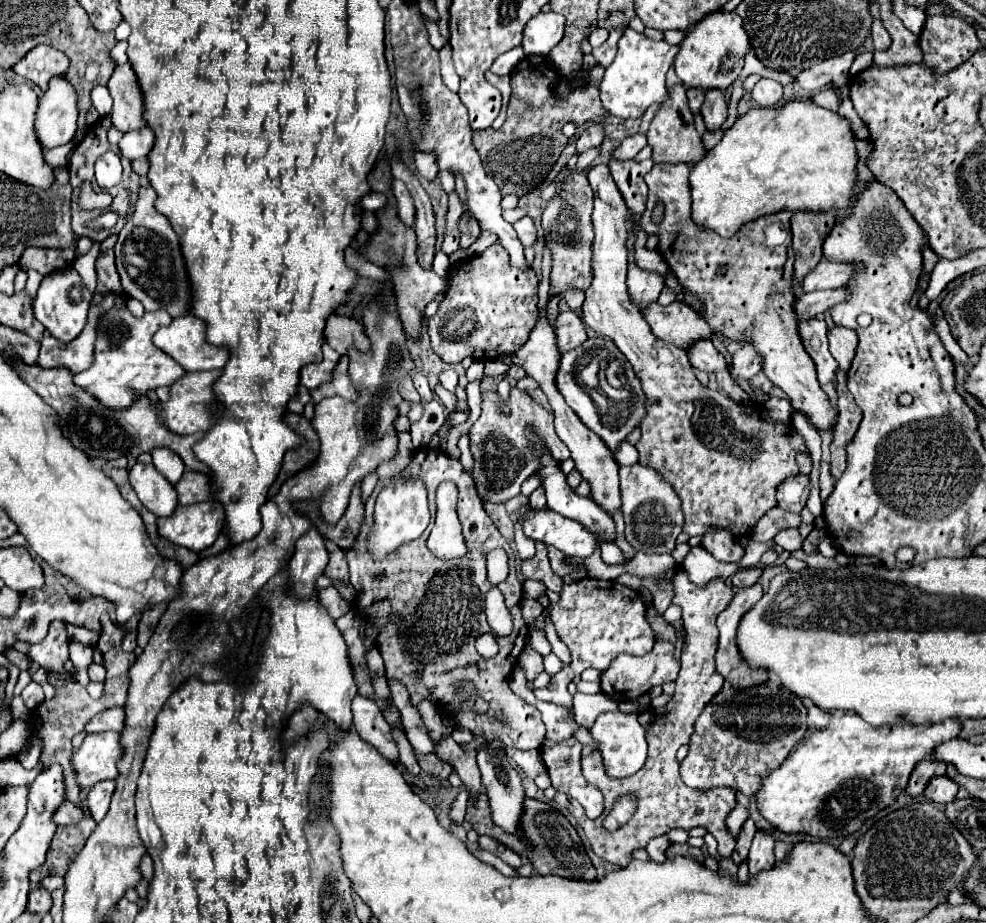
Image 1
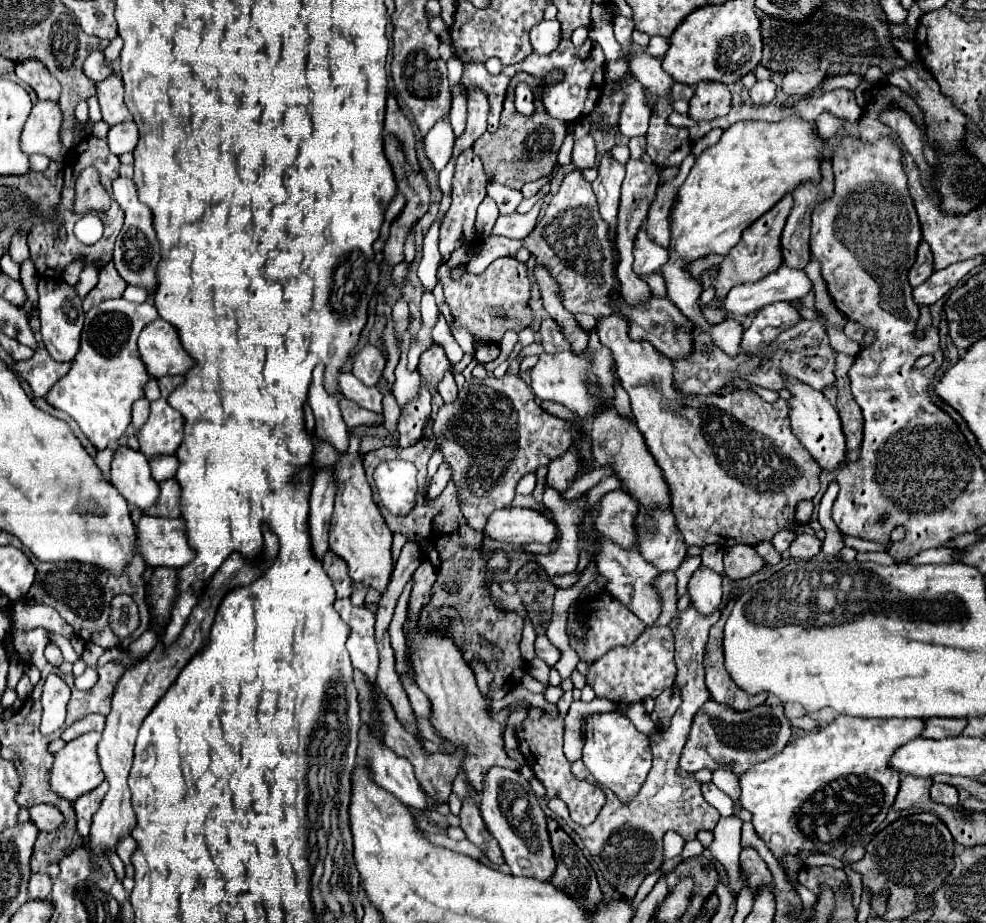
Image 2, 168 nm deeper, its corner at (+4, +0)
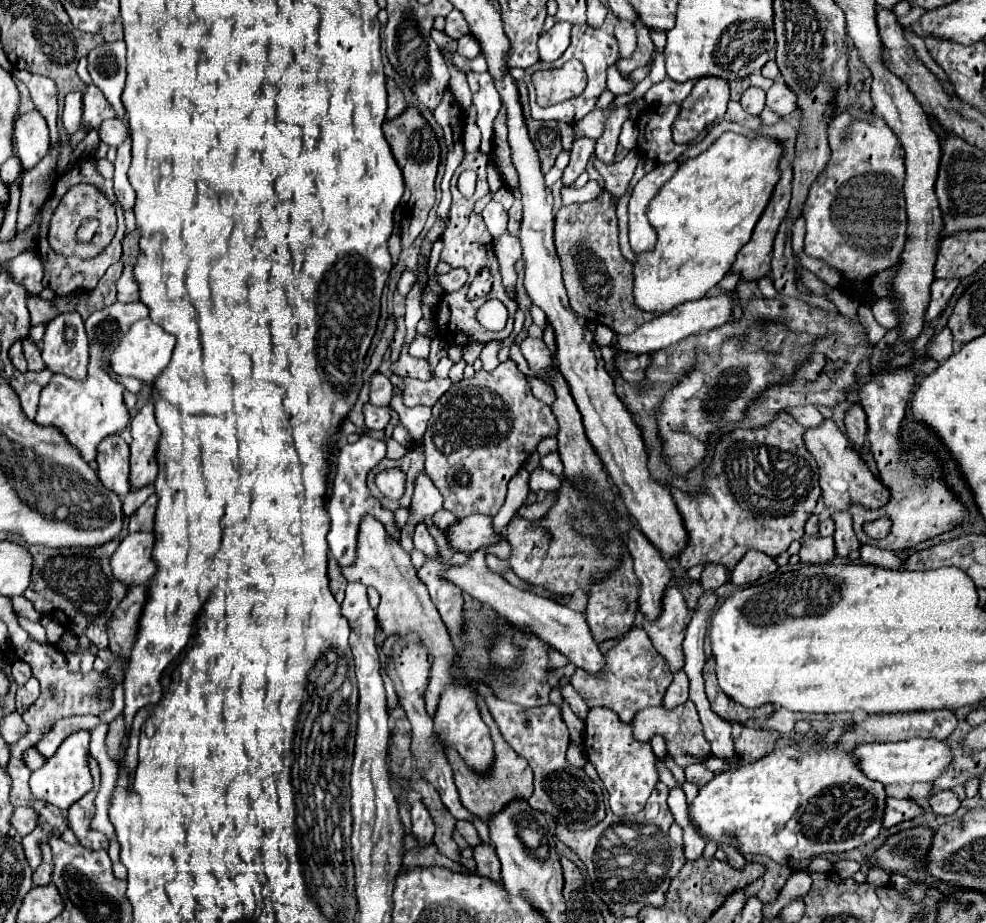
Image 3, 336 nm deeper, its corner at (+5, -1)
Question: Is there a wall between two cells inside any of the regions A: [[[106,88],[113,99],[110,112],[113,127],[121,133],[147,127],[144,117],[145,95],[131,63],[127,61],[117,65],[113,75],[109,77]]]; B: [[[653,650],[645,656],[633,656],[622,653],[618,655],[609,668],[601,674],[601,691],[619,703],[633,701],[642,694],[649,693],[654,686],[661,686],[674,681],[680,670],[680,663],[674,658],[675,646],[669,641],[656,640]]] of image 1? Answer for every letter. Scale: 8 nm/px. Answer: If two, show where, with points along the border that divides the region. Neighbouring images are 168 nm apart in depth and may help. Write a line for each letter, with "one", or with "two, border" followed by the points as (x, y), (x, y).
A: one
B: one

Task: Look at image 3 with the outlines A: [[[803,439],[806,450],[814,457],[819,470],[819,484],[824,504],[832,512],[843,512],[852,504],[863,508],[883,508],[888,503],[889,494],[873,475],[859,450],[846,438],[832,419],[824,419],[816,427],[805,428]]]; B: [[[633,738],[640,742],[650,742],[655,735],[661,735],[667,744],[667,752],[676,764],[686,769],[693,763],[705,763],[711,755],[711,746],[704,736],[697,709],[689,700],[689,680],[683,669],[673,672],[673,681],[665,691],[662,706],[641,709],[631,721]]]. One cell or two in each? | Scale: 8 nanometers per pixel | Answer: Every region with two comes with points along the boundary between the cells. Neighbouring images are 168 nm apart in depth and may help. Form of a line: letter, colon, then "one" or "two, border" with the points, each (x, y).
A: one
B: two, border (688, 700), (669, 709), (662, 706)

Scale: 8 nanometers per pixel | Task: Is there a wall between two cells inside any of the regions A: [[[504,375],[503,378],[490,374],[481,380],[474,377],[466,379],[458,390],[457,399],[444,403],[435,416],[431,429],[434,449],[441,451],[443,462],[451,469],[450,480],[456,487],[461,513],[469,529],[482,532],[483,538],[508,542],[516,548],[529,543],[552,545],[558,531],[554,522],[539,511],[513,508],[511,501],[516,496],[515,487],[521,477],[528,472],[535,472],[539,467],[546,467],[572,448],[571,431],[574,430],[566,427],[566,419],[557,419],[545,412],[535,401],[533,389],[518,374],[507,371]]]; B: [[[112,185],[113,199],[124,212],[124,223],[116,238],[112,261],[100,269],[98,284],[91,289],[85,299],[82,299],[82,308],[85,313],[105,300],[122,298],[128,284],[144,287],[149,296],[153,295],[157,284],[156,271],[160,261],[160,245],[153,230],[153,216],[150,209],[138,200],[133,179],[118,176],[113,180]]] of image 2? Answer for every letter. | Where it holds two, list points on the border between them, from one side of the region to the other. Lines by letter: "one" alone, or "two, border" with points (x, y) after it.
A: two, border (510, 507), (493, 510), (485, 518), (482, 531)
B: two, border (112, 261), (114, 268), (127, 284)

